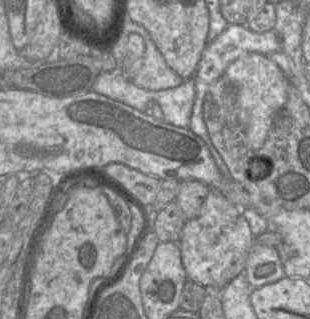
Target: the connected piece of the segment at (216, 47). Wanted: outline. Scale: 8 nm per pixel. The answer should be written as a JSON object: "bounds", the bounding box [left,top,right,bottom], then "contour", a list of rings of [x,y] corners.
{"bounds":[188,25,283,177],"contour":[[[228,25],[220,35],[218,35],[212,42],[207,44],[202,53],[198,67],[193,76],[195,86],[195,100],[192,107],[190,124],[188,128],[205,143],[215,165],[225,177],[229,177],[228,169],[221,156],[213,146],[203,120],[202,109],[205,94],[209,87],[217,79],[223,76],[228,65],[244,53],[257,52],[263,55],[268,55],[278,51],[283,51],[282,42],[274,29],[264,33],[257,33],[251,31],[246,25]]]}

